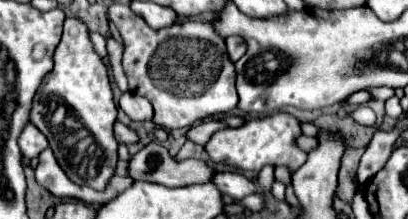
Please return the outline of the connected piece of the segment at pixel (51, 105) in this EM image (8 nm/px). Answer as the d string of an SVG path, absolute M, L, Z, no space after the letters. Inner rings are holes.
M69 17L65 21L65 27L63 27L63 37L61 37L61 43L57 45L55 49L55 67L53 71L43 79L35 99L33 99L33 111L31 111L31 123L41 131L45 133L61 169L65 171L65 175L81 185L89 185L91 189L95 191L103 191L111 177L115 175L115 167L117 167L117 139L113 135L113 125L117 121L117 107L115 107L115 101L113 101L113 93L111 93L111 85L109 85L109 75L107 75L107 69L101 61L101 57L93 51L93 43L89 39L89 29L87 25L79 19L79 17ZM53 113L61 113L61 119L55 123L53 121Z

